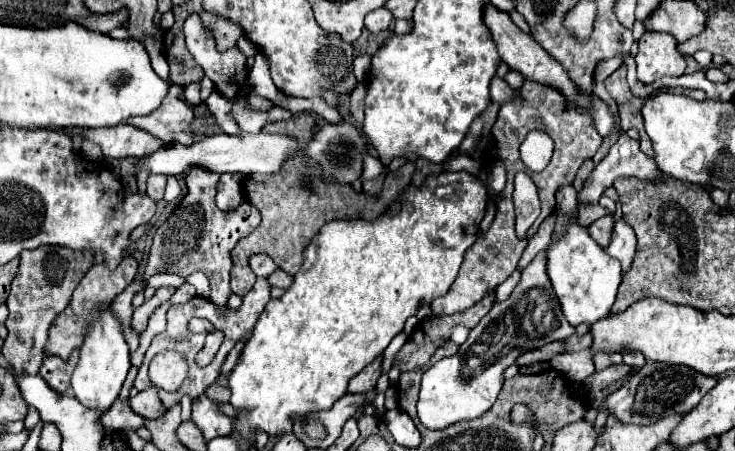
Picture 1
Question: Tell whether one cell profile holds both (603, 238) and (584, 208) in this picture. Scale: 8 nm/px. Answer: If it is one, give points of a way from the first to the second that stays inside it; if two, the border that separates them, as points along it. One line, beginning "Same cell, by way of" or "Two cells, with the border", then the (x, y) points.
Two cells, with the border (588, 228), (589, 225), (592, 225), (595, 221), (597, 221), (597, 219), (602, 219), (603, 217), (606, 217), (610, 214)

